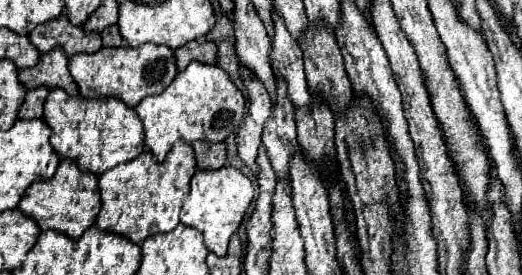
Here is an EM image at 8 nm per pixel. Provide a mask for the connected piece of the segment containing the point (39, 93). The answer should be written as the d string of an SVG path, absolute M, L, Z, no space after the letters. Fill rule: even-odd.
M35 87L29 89L25 95L25 101L19 109L19 117L23 119L35 119L35 117L43 117L43 103L45 97L49 95L49 87Z

